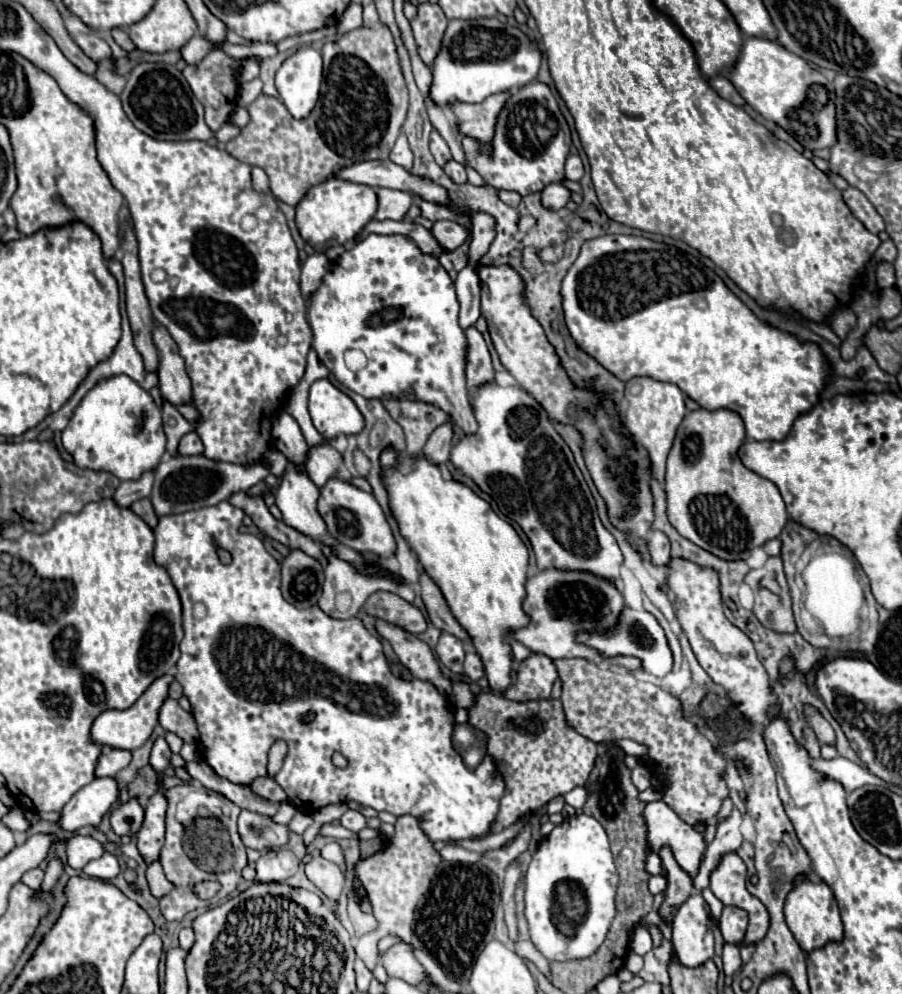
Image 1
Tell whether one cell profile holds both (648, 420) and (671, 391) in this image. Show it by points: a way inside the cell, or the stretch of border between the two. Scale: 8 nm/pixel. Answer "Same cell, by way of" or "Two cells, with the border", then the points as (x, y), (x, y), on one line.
Same cell, by way of (669, 400)

